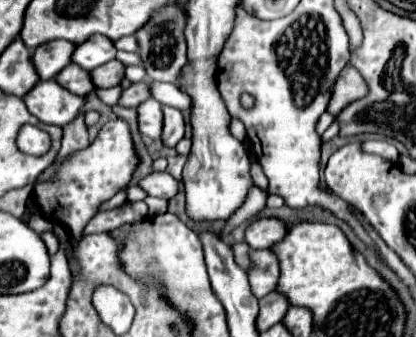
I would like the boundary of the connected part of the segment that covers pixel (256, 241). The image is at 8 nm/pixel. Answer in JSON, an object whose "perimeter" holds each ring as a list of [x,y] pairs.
{"perimeter":[[[274,217],[256,219],[246,227],[244,241],[250,249],[268,249],[268,245],[278,243],[286,233],[286,225]]]}

